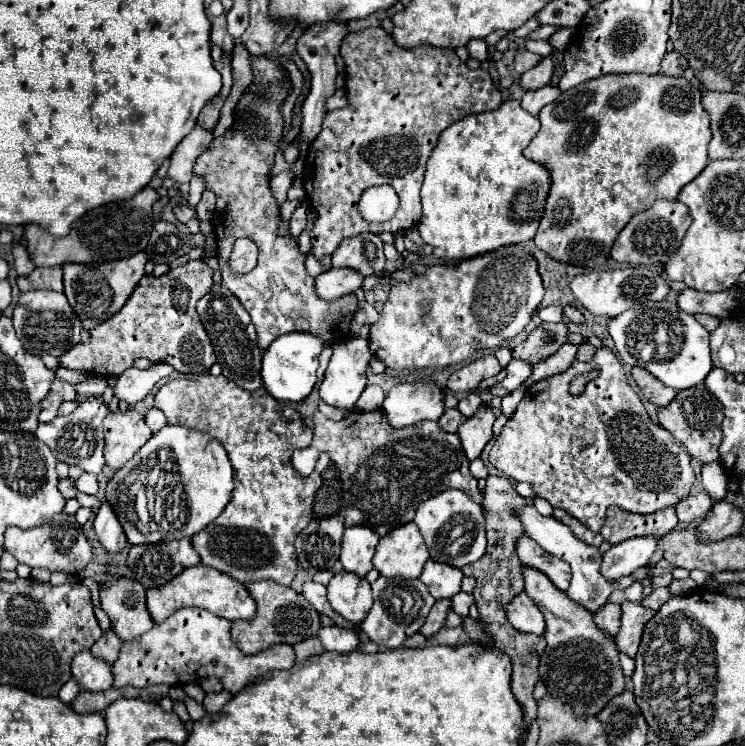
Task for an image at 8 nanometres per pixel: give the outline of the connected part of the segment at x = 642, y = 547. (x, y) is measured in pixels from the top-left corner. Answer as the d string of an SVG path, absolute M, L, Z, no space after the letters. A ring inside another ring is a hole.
M628 539L616 547L610 547L602 557L600 573L606 581L618 583L622 577L628 577L636 569L648 565L656 547L658 539Z

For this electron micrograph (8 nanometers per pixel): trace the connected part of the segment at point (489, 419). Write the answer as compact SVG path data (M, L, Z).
M484 407L484 409L478 409L470 419L466 419L460 429L458 429L458 435L460 435L460 441L462 441L462 447L464 447L464 453L466 457L472 461L476 459L484 445L490 441L492 437L492 425L494 425L494 413L492 413L492 407Z

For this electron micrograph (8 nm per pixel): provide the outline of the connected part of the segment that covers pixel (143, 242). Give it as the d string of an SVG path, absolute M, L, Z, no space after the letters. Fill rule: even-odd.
M144 187L130 199L108 203L88 211L72 225L72 231L66 237L54 237L38 225L26 225L24 235L28 239L28 253L32 261L40 267L58 267L62 263L104 263L112 259L132 257L144 251L144 247L148 245L154 225L152 207L156 201L156 191L152 187Z

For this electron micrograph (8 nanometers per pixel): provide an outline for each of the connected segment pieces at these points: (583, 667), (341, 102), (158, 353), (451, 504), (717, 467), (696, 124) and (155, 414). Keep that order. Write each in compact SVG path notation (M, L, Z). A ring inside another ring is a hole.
M522 565L522 573L524 591L538 605L546 621L544 639L548 647L540 659L540 677L546 683L548 693L570 703L576 713L598 715L608 699L624 691L626 677L618 663L616 643L594 625L592 613L584 611L584 607L580 607L578 603L572 603L572 599L556 589L542 571Z
M344 88L336 90L333 96L331 96L326 102L326 112L334 109L345 107L347 103L347 95Z
M188 261L188 263L168 271L162 277L144 275L144 279L140 281L140 287L136 287L136 291L132 293L132 299L128 299L128 303L116 315L112 315L110 319L106 319L104 323L94 327L90 333L90 341L78 343L72 349L68 349L60 357L60 367L86 371L90 375L110 377L110 375L124 373L128 367L132 367L134 359L144 357L152 363L168 363L176 371L182 371L182 373L208 371L216 363L216 355L214 355L210 337L206 335L206 331L200 323L200 317L196 313L196 301L202 299L202 295L206 295L210 287L212 287L212 269L204 261Z
M446 489L442 493L430 497L428 501L420 503L414 521L416 521L420 533L422 533L424 541L426 541L430 557L434 561L448 563L452 567L462 569L462 567L478 561L486 551L486 525L484 525L482 507L478 503L474 503L460 489ZM454 515L462 515L464 525L454 525L452 523Z
M720 461L702 465L702 485L714 501L718 501L726 495L726 491L728 491L726 481L728 481L728 473Z
M622 73L622 75L602 75L598 79L580 83L574 89L568 89L560 95L560 99L556 99L554 103L548 103L540 113L538 119L542 123L540 131L534 135L534 139L530 141L530 145L524 149L524 155L528 159L536 159L538 163L544 163L544 167L550 169L552 173L552 187L550 187L550 195L546 201L546 211L542 215L542 223L536 231L534 237L534 245L552 255L554 259L560 259L564 263L572 263L578 267L586 267L586 269L598 269L602 267L608 257L610 257L610 249L612 249L612 241L616 239L616 235L624 229L624 225L640 211L646 211L648 207L652 207L652 203L656 199L676 199L676 195L680 193L680 189L690 183L694 177L700 175L700 171L706 167L708 163L708 143L710 143L710 119L708 113L704 111L702 103L700 103L700 89L686 81L684 77L668 77L662 73L656 75L644 75L644 73Z
M150 409L150 411L146 413L146 423L148 423L148 427L150 427L152 431L158 431L160 427L166 425L166 417L164 417L162 411L158 411L158 409Z

